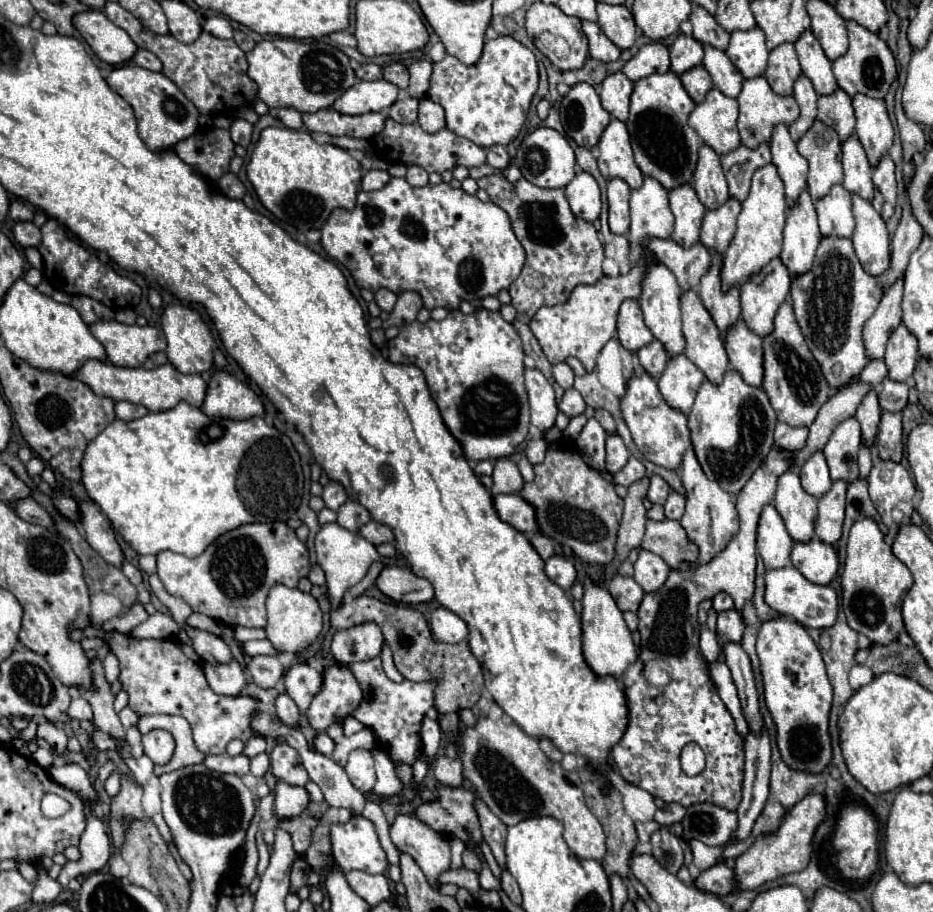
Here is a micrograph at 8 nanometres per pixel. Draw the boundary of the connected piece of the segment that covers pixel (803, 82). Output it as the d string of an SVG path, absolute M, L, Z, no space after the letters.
M800 76L794 84L794 98L800 106L800 118L790 124L790 136L794 138L794 142L798 142L802 138L802 134L806 134L806 130L814 124L816 120L816 102L818 102L818 94L812 86L812 82L806 76Z

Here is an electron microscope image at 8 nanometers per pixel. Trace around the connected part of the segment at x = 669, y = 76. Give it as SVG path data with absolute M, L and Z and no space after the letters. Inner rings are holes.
M674 72L650 74L634 84L630 118L626 122L634 160L644 176L658 180L666 190L674 190L682 184L692 182L698 164L698 150L702 146L696 130L688 126L688 116L694 106L694 100L688 96L680 78Z

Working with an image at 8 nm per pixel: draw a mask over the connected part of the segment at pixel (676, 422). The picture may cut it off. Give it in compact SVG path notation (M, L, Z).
M646 372L640 376L632 376L620 406L622 406L622 416L626 420L626 426L630 428L632 438L634 438L638 450L642 452L642 456L656 466L662 466L668 470L678 470L682 456L684 456L686 448L690 446L690 430L688 430L686 416L680 410L672 410L664 402L664 398L656 386L656 380Z

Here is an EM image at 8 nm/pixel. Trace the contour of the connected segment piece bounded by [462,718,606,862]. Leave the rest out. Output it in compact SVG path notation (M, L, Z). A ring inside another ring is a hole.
M478 718L474 728L466 728L462 736L462 766L464 766L464 778L468 778L476 790L478 796L488 804L488 808L506 824L518 824L526 818L534 816L552 816L558 822L564 824L564 840L568 848L584 860L602 860L606 856L606 836L604 830L590 814L586 802L584 802L584 792L582 792L582 782L578 778L578 770L566 772L558 762L552 762L538 746L538 740L528 736L520 726L516 724L506 724L502 720L492 722L490 718Z

